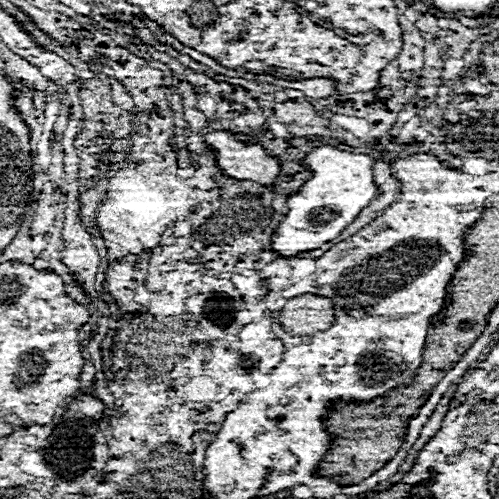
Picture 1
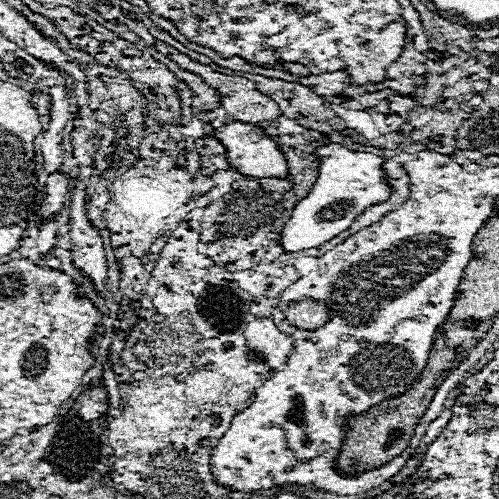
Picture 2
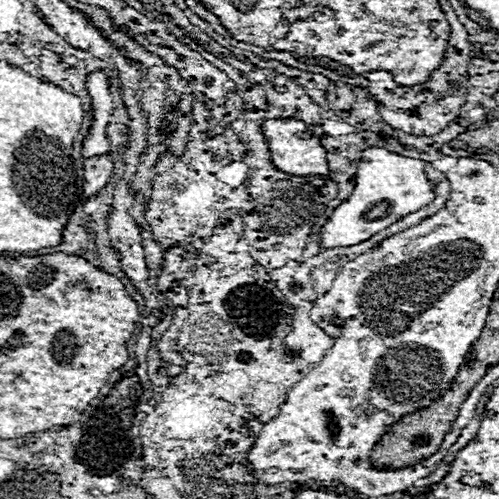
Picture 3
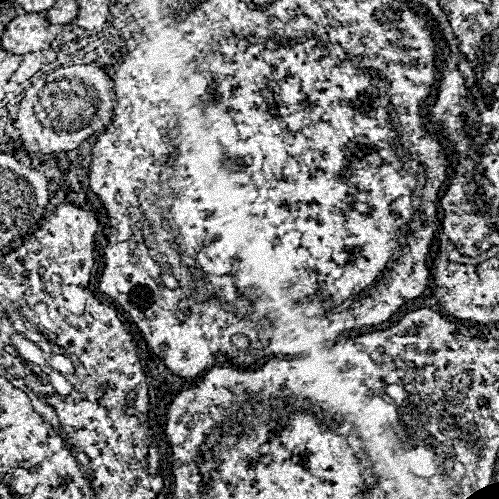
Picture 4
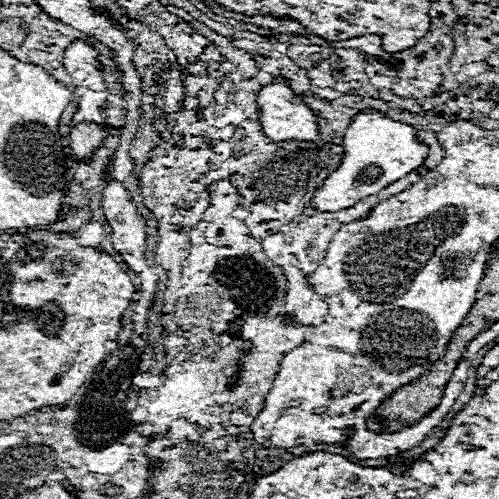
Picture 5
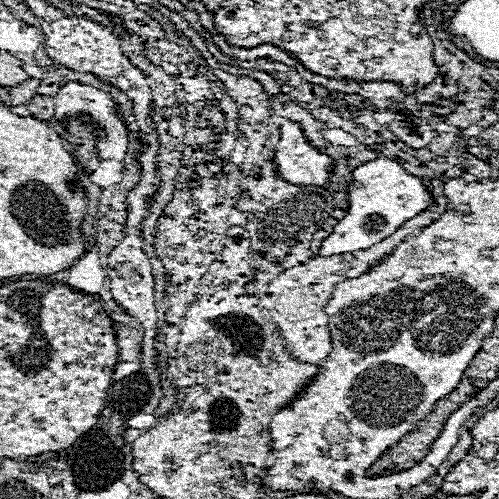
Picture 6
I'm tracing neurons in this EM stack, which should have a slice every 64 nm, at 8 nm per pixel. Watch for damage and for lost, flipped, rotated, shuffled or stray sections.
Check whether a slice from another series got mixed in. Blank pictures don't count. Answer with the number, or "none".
4

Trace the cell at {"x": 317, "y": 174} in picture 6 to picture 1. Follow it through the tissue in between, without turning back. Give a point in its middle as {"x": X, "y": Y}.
{"x": 247, "y": 161}

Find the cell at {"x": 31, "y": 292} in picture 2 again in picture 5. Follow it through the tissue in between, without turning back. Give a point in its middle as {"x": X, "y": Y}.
{"x": 27, "y": 318}

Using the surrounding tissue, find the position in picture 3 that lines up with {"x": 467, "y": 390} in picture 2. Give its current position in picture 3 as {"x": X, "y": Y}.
{"x": 494, "y": 399}

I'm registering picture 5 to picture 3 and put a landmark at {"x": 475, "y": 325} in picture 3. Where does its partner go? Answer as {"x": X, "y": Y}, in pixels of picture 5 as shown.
{"x": 462, "y": 290}

